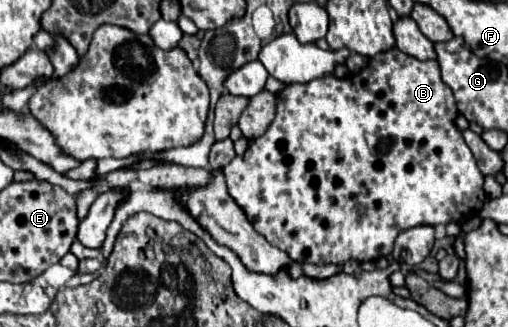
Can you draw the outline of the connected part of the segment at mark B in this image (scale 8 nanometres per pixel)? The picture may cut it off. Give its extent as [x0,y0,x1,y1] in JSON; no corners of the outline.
[224,49,486,265]

